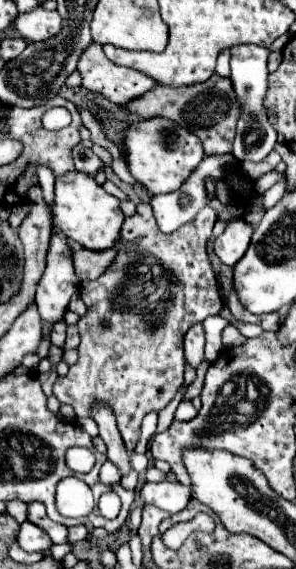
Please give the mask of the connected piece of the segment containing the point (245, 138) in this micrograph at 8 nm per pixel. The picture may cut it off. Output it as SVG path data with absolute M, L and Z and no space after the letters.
M235 45L231 47L231 81L241 103L241 117L237 121L237 137L233 143L233 155L237 159L249 161L263 161L277 143L277 131L267 121L263 109L263 95L267 93L267 57L269 49L255 47L255 45Z

